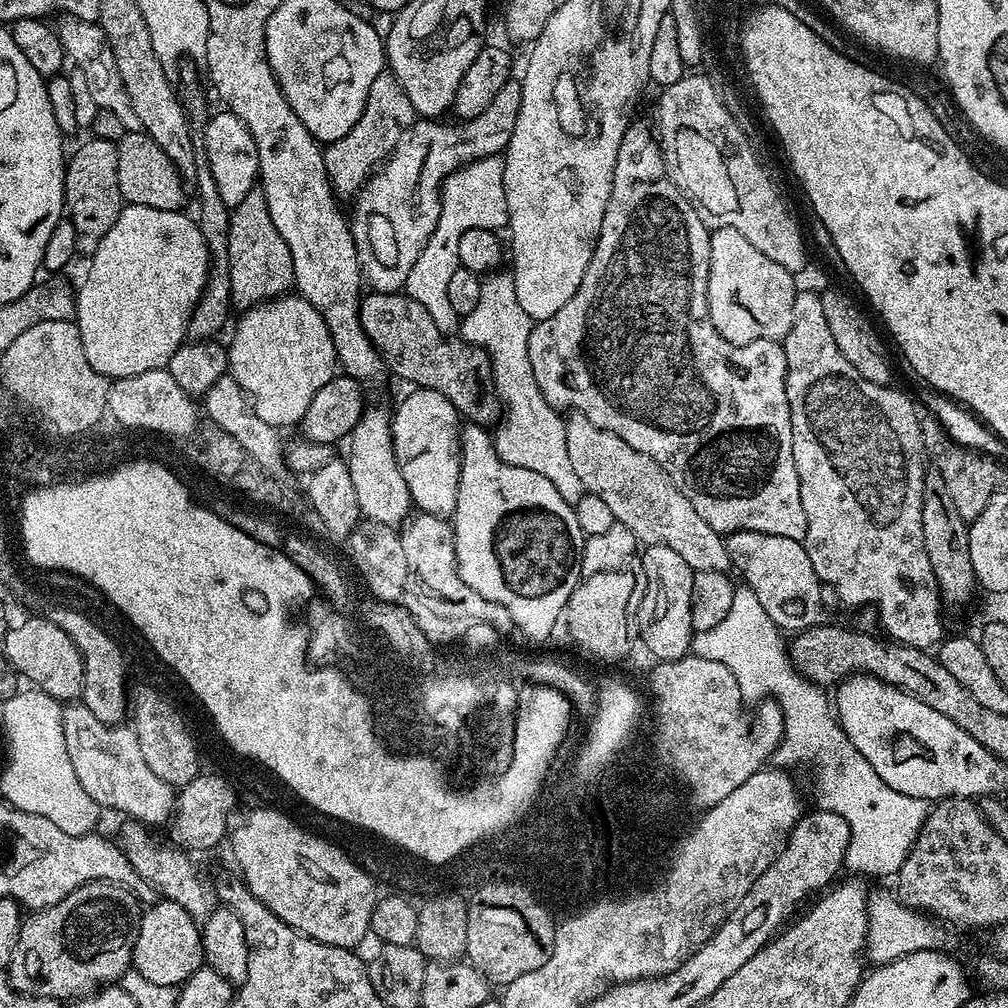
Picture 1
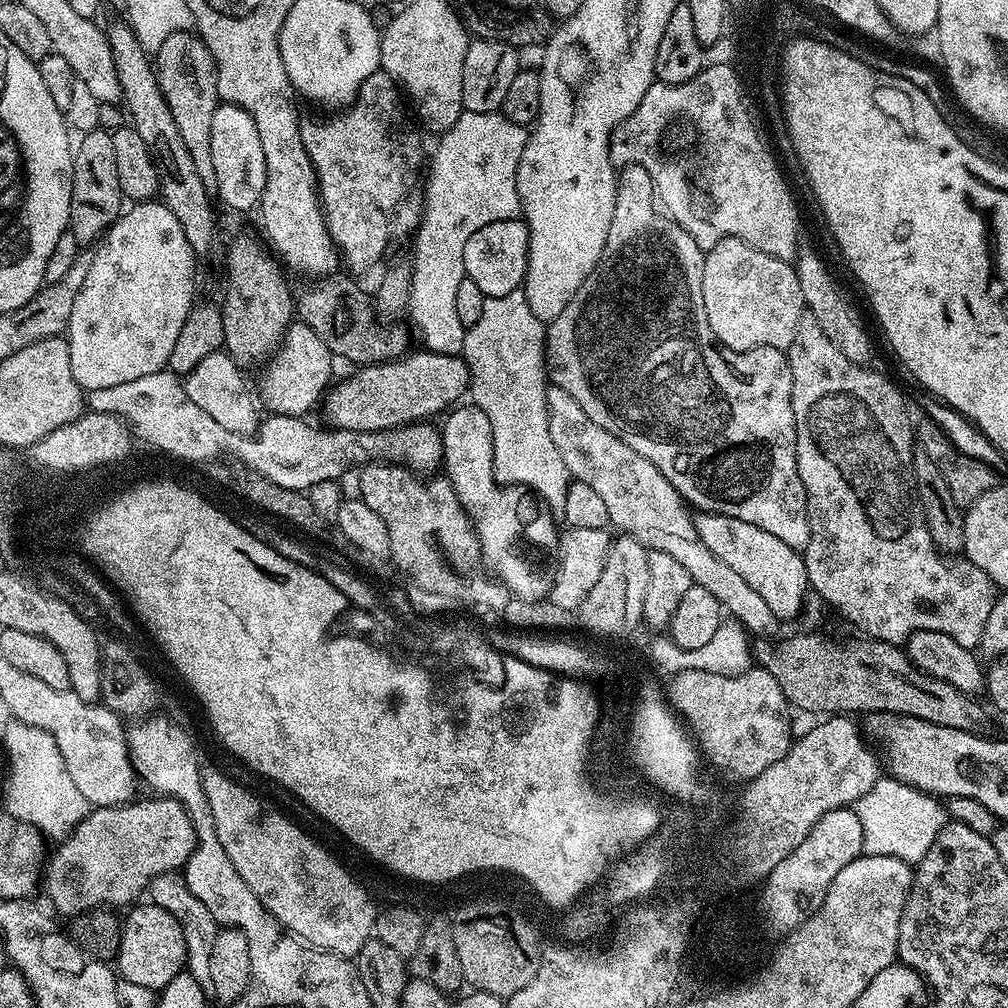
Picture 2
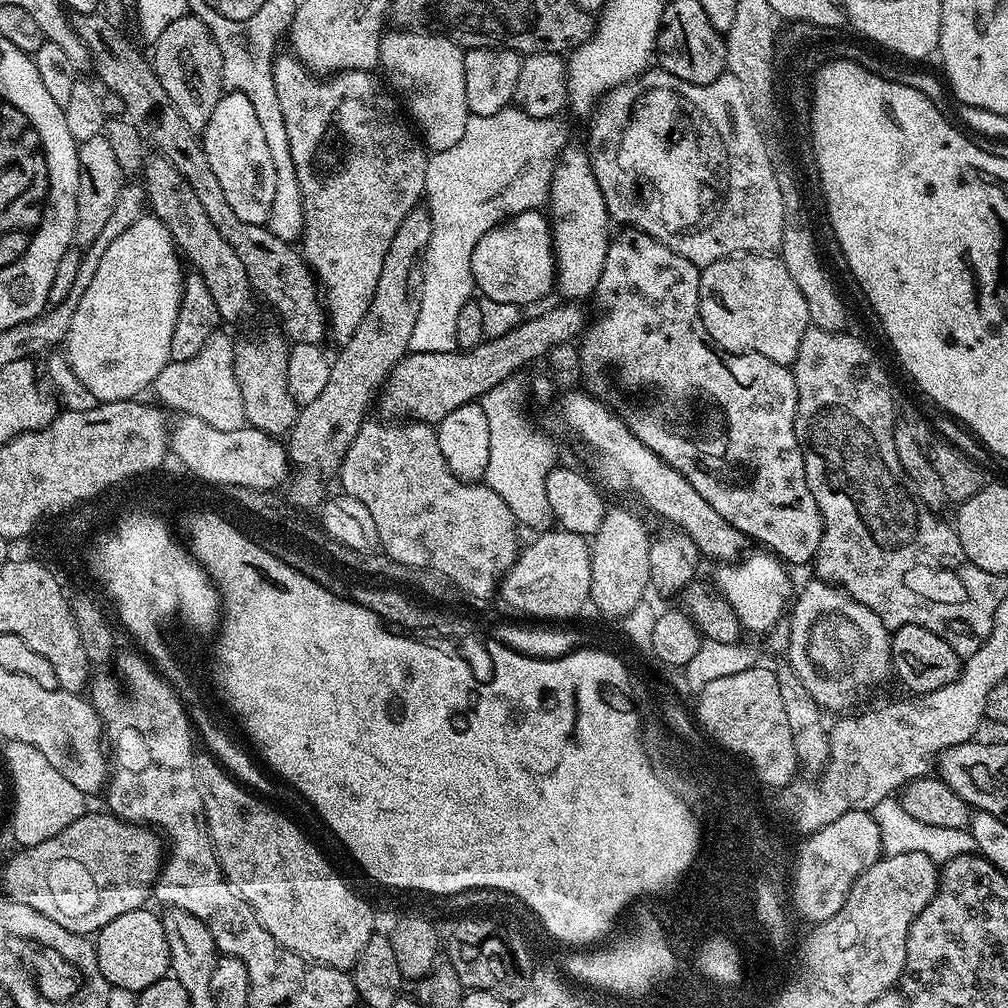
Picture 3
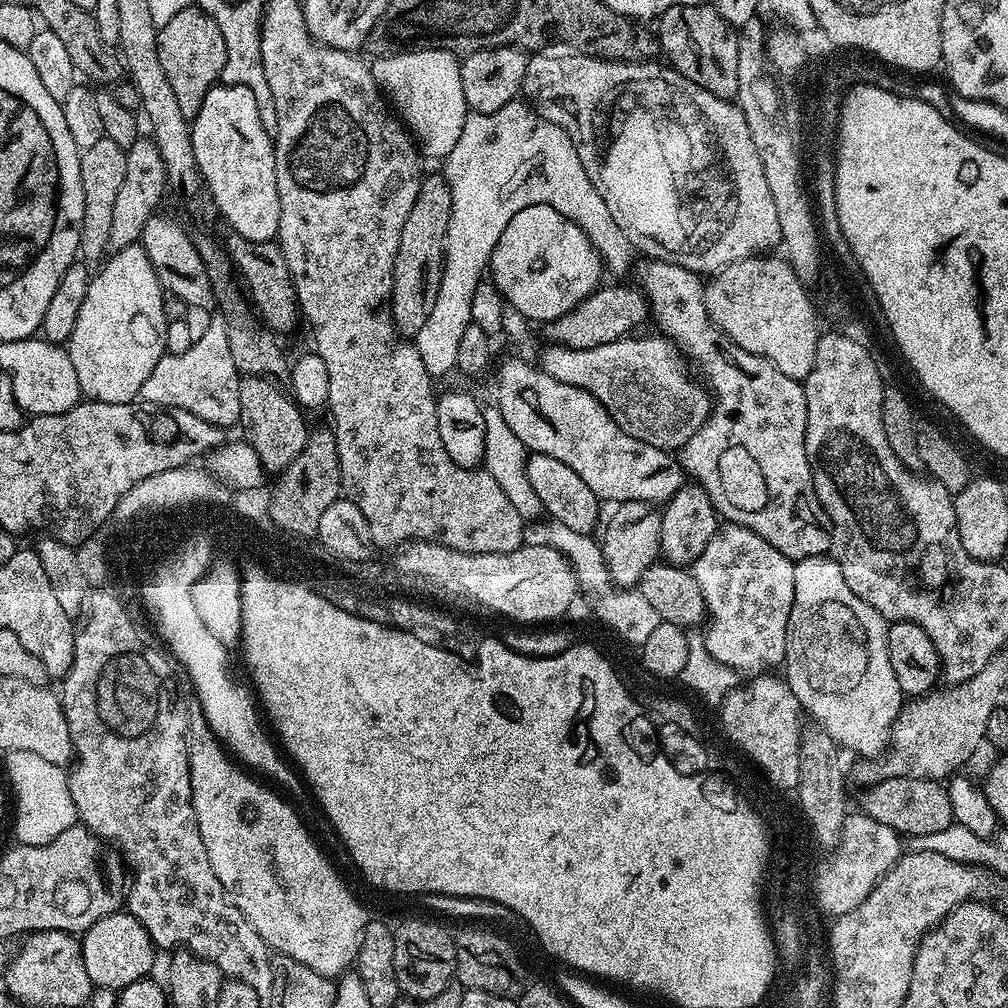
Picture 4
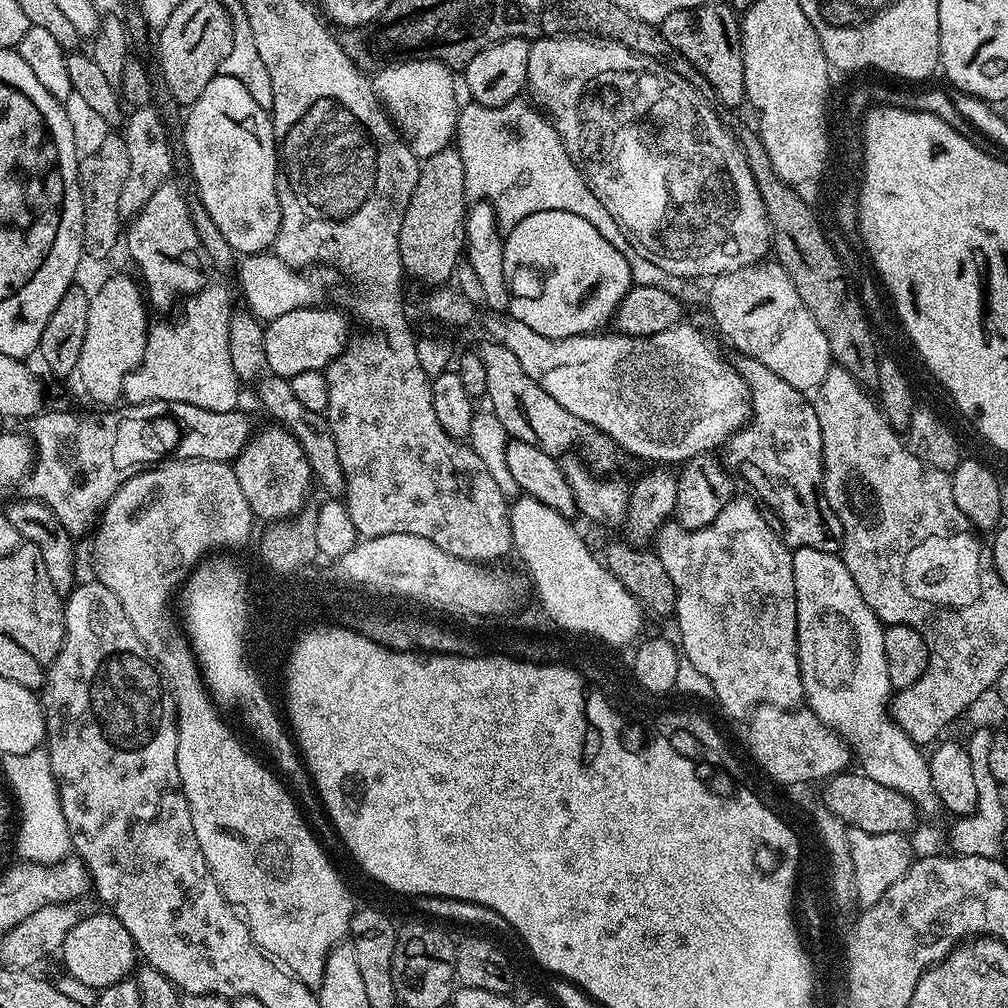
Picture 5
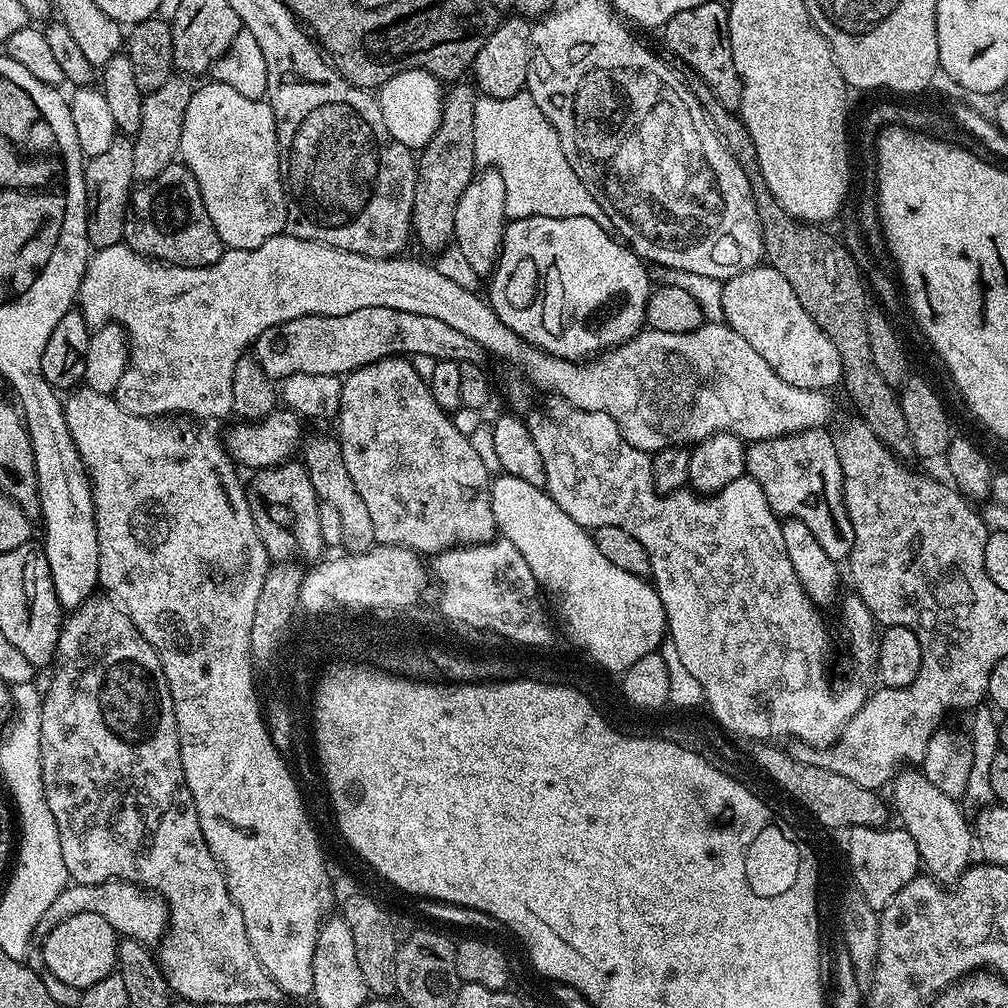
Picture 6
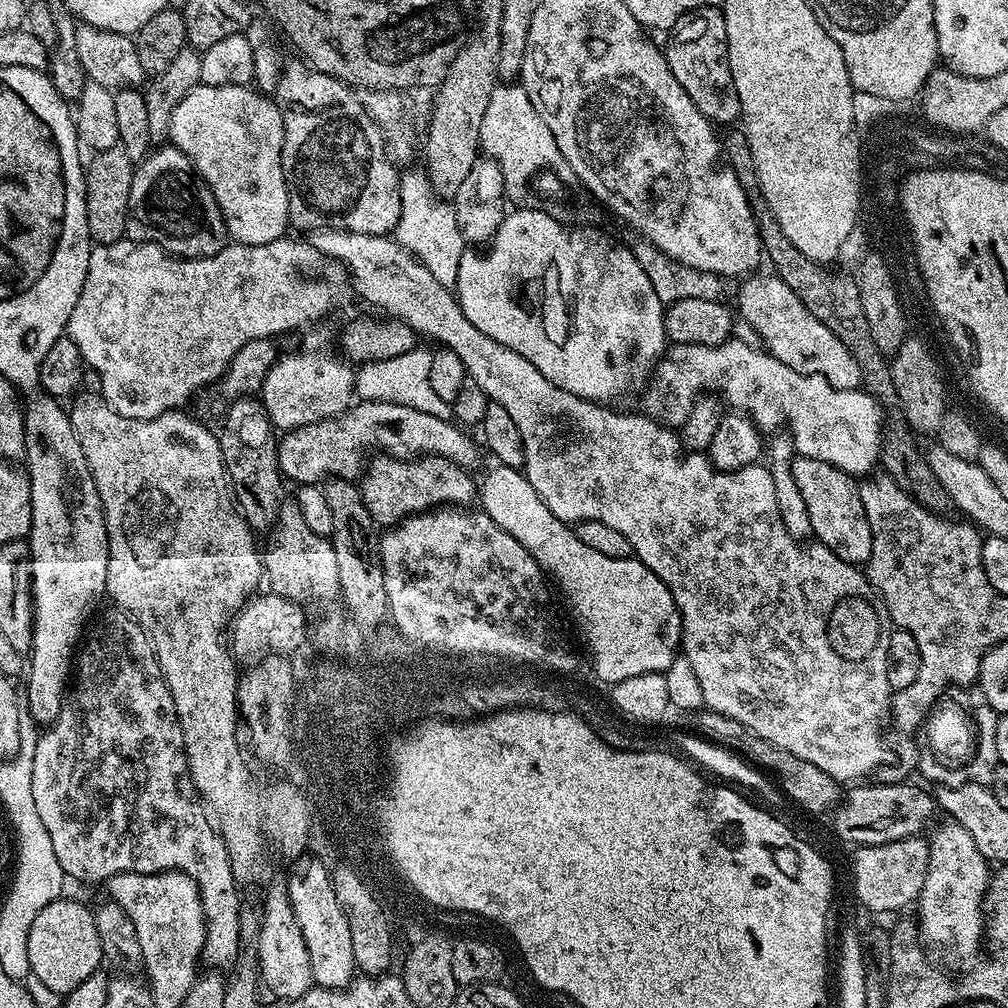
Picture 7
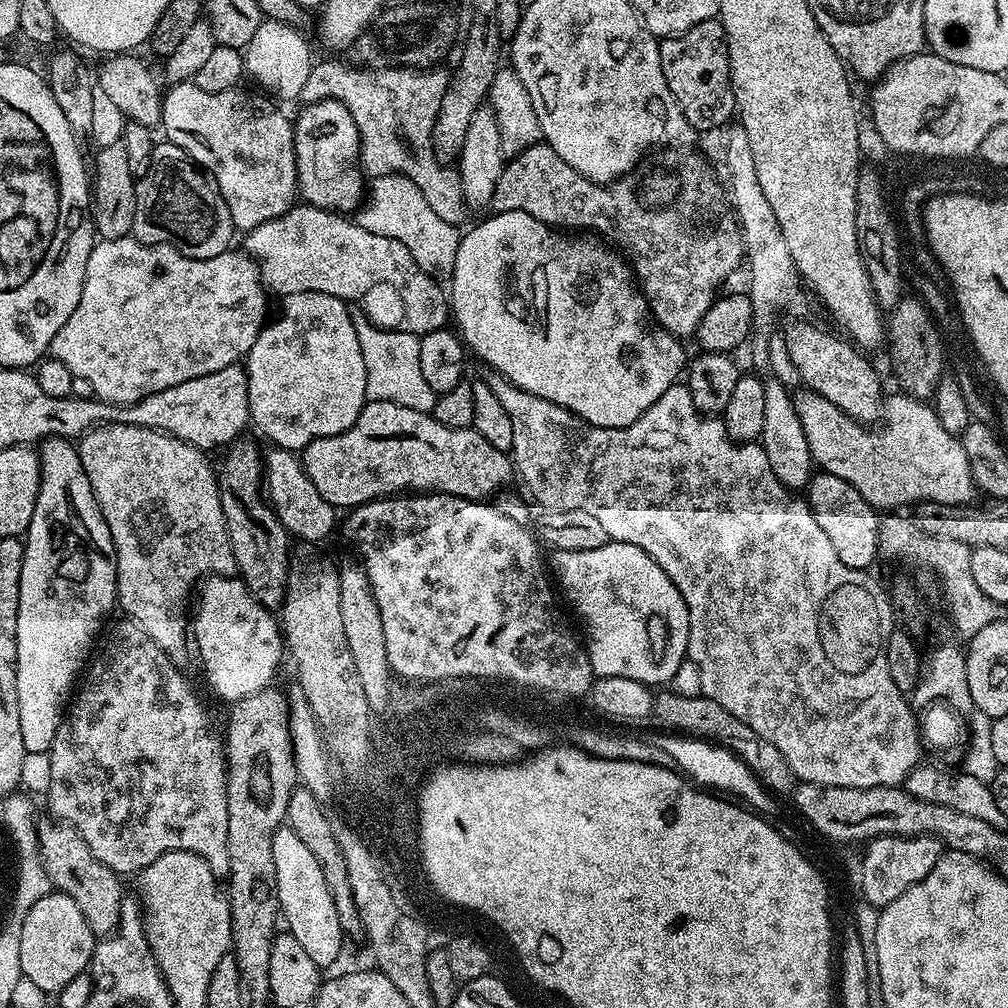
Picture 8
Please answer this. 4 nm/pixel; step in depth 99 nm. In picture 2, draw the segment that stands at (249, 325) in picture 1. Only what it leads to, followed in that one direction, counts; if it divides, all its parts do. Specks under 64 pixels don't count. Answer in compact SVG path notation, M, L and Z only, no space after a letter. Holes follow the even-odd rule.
M293 322L288 328L288 333L284 336L284 341L280 347L272 355L271 360L263 365L264 377L260 380L260 392L258 388L258 396L268 407L269 413L277 416L299 416L303 417L304 412L308 412L318 401L325 395L326 389L329 387L328 379L332 376L332 360L334 361L334 353L326 346L326 342L322 342L322 338L318 338L318 334L314 330L310 330L310 326L299 322Z

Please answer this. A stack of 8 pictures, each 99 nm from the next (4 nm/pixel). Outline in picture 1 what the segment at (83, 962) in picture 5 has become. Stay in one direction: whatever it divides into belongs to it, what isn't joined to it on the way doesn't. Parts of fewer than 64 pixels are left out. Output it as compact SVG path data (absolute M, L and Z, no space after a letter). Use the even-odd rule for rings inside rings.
M160 898L152 909L140 917L138 934L132 951L132 968L157 986L176 988L205 963L201 925L182 906Z

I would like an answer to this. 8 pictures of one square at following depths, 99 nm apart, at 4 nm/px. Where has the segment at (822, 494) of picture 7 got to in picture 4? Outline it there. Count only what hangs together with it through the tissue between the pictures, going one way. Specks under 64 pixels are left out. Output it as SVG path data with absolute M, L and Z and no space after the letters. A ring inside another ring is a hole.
M648 258L643 262L645 264L640 268L640 282L638 282L638 288L648 300L648 311L650 313L651 323L654 322L660 327L657 328L659 335L671 340L693 365L696 363L697 366L700 367L701 373L699 372L699 375L706 381L707 387L714 397L712 413L708 415L708 421L700 427L698 434L694 434L694 438L690 438L690 442L686 442L684 447L679 449L678 459L685 473L687 473L695 483L699 484L701 488L706 490L706 494L710 498L712 505L716 507L717 513L719 513L727 523L749 528L754 534L766 538L766 542L770 542L770 546L774 546L774 550L786 554L789 560L795 562L797 560L805 560L811 556L823 556L831 553L832 523L826 514L826 510L822 506L822 502L818 502L818 494L814 490L814 478L812 477L810 462L806 454L806 394L804 393L803 383L794 378L790 378L786 374L782 374L782 370L778 370L778 366L776 364L771 364L766 358L742 350L742 346L738 346L725 332L721 332L720 329L716 327L716 323L710 318L710 314L704 305L705 281L701 279L697 273L686 270L677 264L666 262L665 260Z

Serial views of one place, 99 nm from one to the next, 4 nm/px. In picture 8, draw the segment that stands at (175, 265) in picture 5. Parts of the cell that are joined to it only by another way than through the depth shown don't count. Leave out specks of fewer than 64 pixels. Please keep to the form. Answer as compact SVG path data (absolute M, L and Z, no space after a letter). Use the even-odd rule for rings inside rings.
M160 142L152 152L150 170L136 181L131 235L143 244L165 244L190 258L205 260L233 247L234 229L216 181L178 146Z

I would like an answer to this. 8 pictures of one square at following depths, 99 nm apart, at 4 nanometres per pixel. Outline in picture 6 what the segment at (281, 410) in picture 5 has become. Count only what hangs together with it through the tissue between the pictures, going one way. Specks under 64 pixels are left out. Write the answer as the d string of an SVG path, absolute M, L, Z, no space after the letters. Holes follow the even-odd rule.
M335 435L310 436L302 444L302 456L304 452L302 463L304 469L310 474L310 482L314 485L316 495L319 496L321 505L334 506L334 511L339 515L344 535L343 547L349 553L364 552L376 544L374 522L370 522L366 502L362 502L362 498L358 494L358 486L354 486L354 482L346 470L339 439Z

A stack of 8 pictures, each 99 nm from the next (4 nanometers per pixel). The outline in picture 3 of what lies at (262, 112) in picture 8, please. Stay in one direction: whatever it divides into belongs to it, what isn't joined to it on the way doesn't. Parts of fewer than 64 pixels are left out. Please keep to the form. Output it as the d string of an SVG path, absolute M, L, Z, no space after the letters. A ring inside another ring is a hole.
M225 91L218 106L214 106L214 114L210 114L210 122L202 133L202 143L210 167L218 177L218 186L222 186L222 194L226 194L226 202L230 202L234 214L247 224L267 225L270 206L274 203L274 161L270 159L254 105L246 94Z

